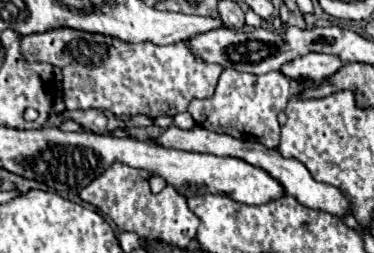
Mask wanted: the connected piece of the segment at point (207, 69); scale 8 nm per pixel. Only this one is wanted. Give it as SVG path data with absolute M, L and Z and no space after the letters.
M54 29L48 33L26 35L20 39L20 53L28 63L52 63L62 71L62 93L66 109L106 109L114 115L146 115L146 117L160 117L182 113L188 109L190 99L204 99L212 97L216 83L220 77L222 67L214 63L204 63L202 59L194 57L184 43L172 45L152 45L152 43L124 43L114 37L104 37L96 33L84 33L74 29Z

